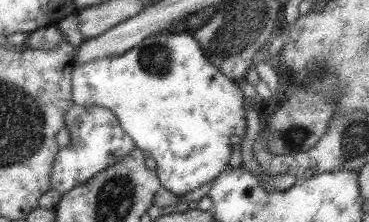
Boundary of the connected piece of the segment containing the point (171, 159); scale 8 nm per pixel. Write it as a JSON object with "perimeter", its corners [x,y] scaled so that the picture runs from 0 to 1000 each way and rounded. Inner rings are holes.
{"perimeter":[[[480,144],[469,153],[458,149],[420,149],[412,162],[396,167],[388,185],[379,185],[371,203],[363,203],[360,212],[344,216],[344,230],[336,230],[325,243],[306,243],[295,248],[290,243],[285,257],[271,257],[268,266],[238,275],[238,279],[220,279],[211,288],[201,288],[201,297],[192,311],[190,324],[190,441],[198,468],[217,473],[220,482],[241,482],[247,473],[263,473],[274,477],[279,491],[293,491],[306,518],[317,532],[322,572],[336,590],[336,604],[350,617],[350,626],[360,640],[360,653],[366,667],[379,671],[388,685],[388,698],[393,707],[404,707],[404,716],[415,716],[420,725],[420,770],[423,793],[428,797],[428,820],[434,824],[434,838],[442,842],[442,851],[453,851],[458,869],[472,869],[477,883],[491,878],[499,869],[512,869],[523,860],[523,851],[534,851],[534,842],[545,842],[545,833],[556,833],[569,824],[569,815],[577,815],[583,797],[599,779],[602,761],[610,761],[615,752],[615,730],[621,725],[621,698],[626,698],[626,649],[621,644],[621,626],[626,626],[626,608],[650,608],[656,613],[653,635],[661,622],[664,608],[664,491],[661,491],[661,437],[656,432],[653,414],[653,378],[648,369],[634,365],[631,356],[621,356],[618,347],[610,347],[580,293],[572,293],[566,275],[561,275],[561,261],[556,257],[556,243],[550,239],[550,225],[545,221],[545,207],[523,176],[520,158],[512,158],[507,149],[496,144]]]}

